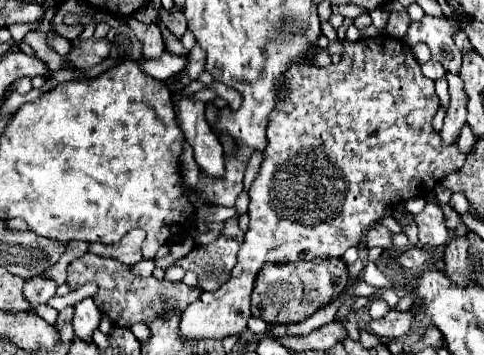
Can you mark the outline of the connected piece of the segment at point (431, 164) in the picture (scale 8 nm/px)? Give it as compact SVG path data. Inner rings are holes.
M377 35L377 37L367 37L367 39L359 39L359 41L347 41L343 39L343 55L341 61L337 65L329 65L329 67L315 67L309 63L297 63L291 65L285 73L283 79L279 83L279 87L275 87L279 101L275 101L275 109L269 115L269 127L267 127L267 151L263 153L263 161L261 161L261 169L249 189L249 229L245 233L245 241L239 249L237 255L237 265L231 271L231 279L227 283L223 283L223 287L219 287L215 293L207 293L203 291L197 301L193 301L181 315L181 335L183 337L193 337L193 339L223 339L227 335L241 335L247 329L247 321L251 317L251 309L249 309L249 299L251 299L251 291L255 285L255 279L259 275L259 271L263 269L263 265L271 263L271 265L279 265L279 263L297 263L303 259L331 259L331 257L343 257L343 253L353 247L359 245L361 237L365 235L365 231L377 223L381 217L385 217L385 211L389 213L397 203L413 199L413 197L425 197L427 193L431 193L435 189L435 185L439 181L443 181L443 177L447 177L447 173L455 173L461 171L463 163L465 163L465 155L457 149L457 143L453 143L451 147L443 147L439 133L431 127L431 119L437 111L437 95L435 95L435 83L431 79L427 79L421 73L419 63L415 61L415 55L411 51L411 47L403 41L403 39L395 39L395 37L387 37L387 35Z

